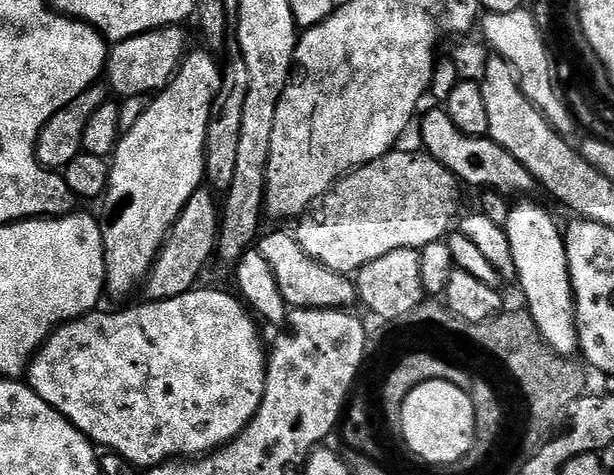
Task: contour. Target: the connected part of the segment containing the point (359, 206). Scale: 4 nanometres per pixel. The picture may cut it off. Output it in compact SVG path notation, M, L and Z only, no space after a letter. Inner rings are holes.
M394 148L386 156L382 156L378 160L374 160L370 164L366 164L362 168L358 168L353 174L347 174L344 178L333 186L331 192L325 194L322 201L307 216L299 219L300 227L294 230L296 239L302 244L302 248L306 248L306 252L310 252L310 256L314 256L314 260L318 260L322 264L326 264L326 268L330 268L339 274L355 275L366 264L371 264L374 260L379 260L381 256L386 256L386 252L394 252L395 250L423 250L426 244L434 244L435 242L447 239L448 235L453 233L454 227L458 222L460 210L460 190L461 183L451 172L442 164L438 164L438 160L434 160L426 152L415 154L412 150L400 150Z

